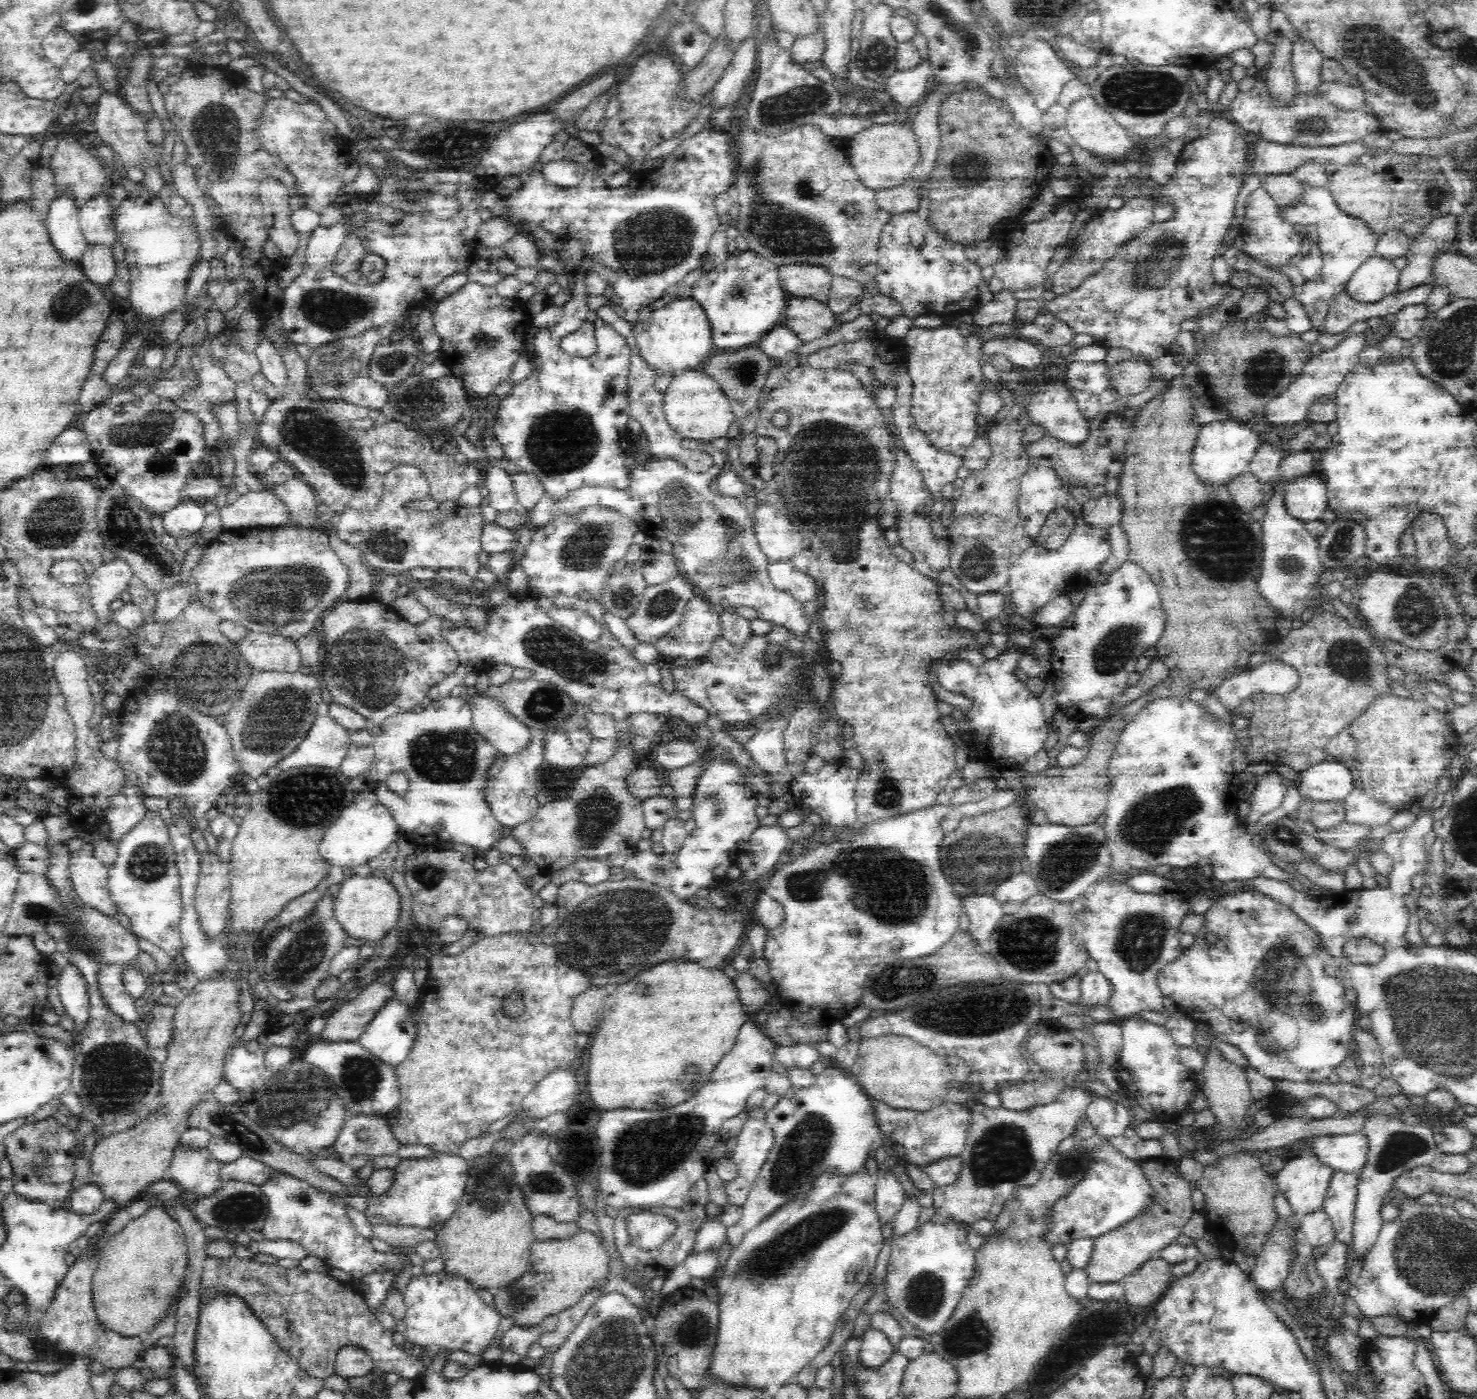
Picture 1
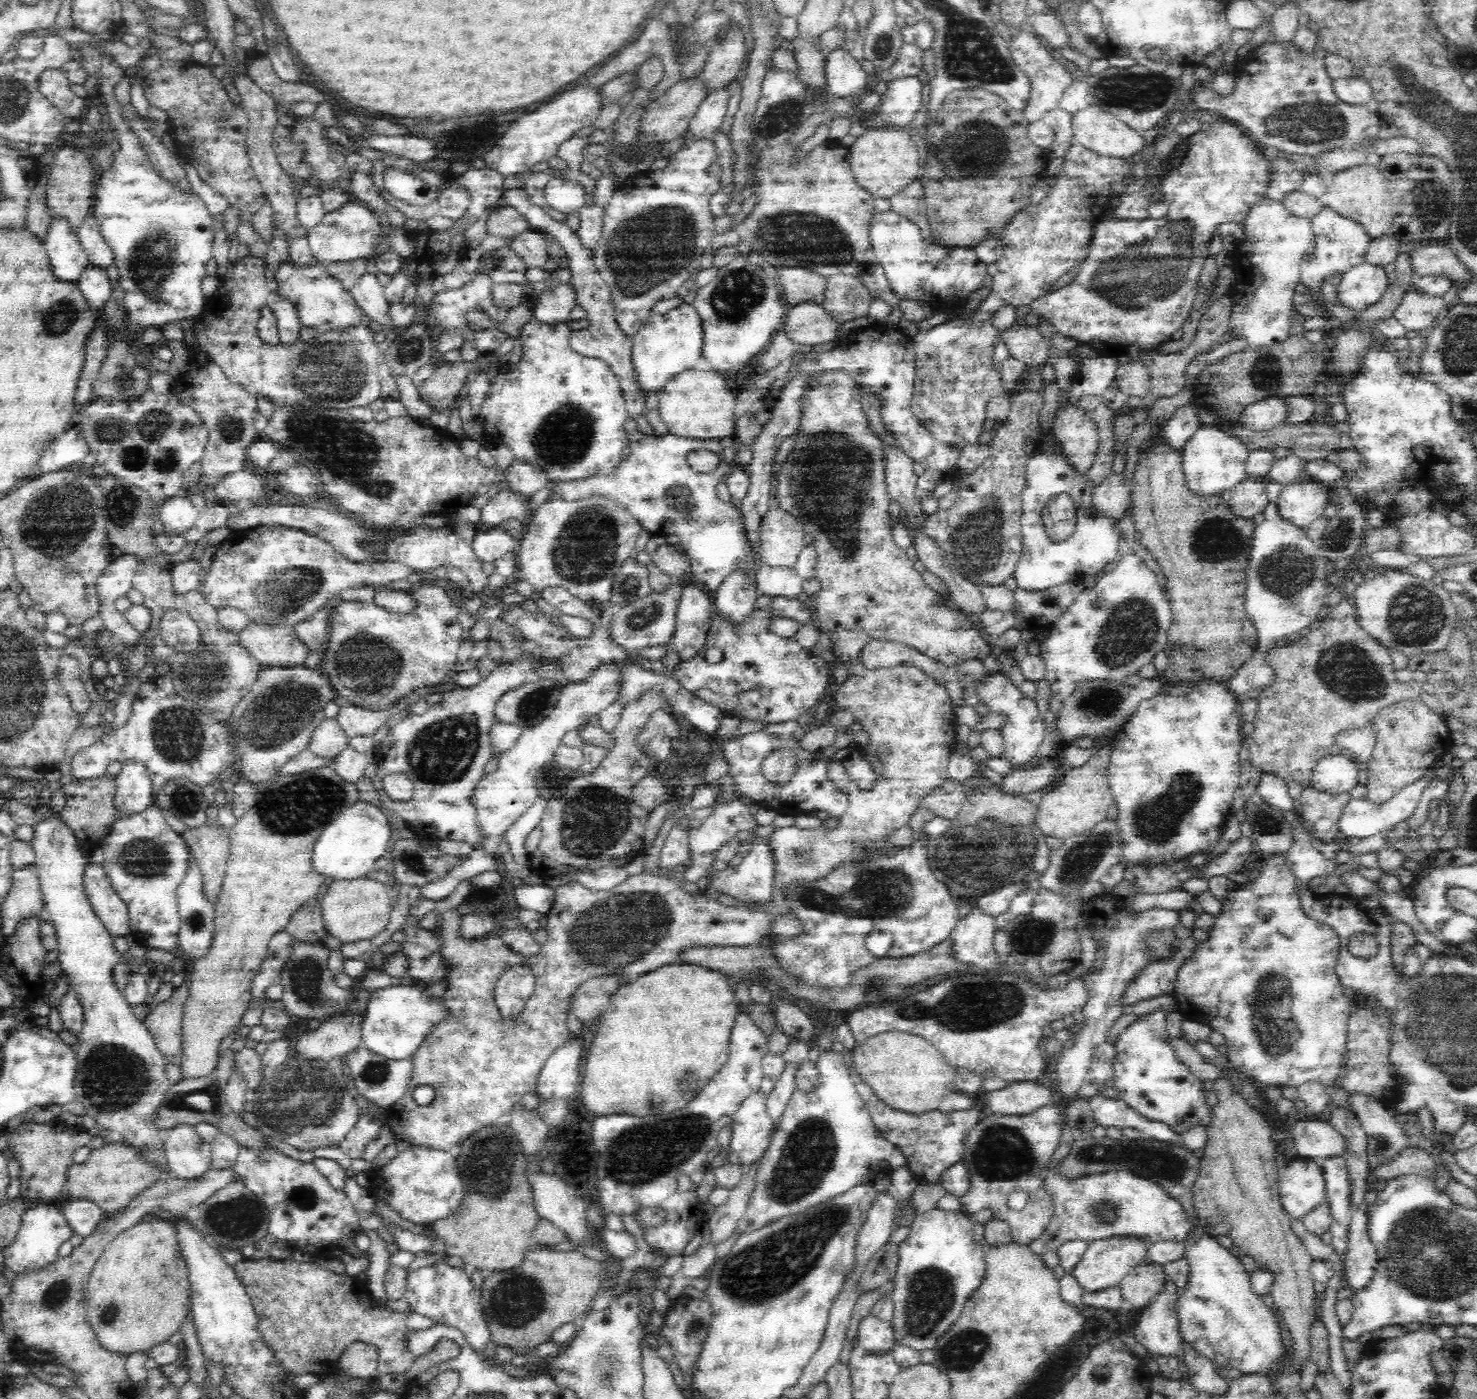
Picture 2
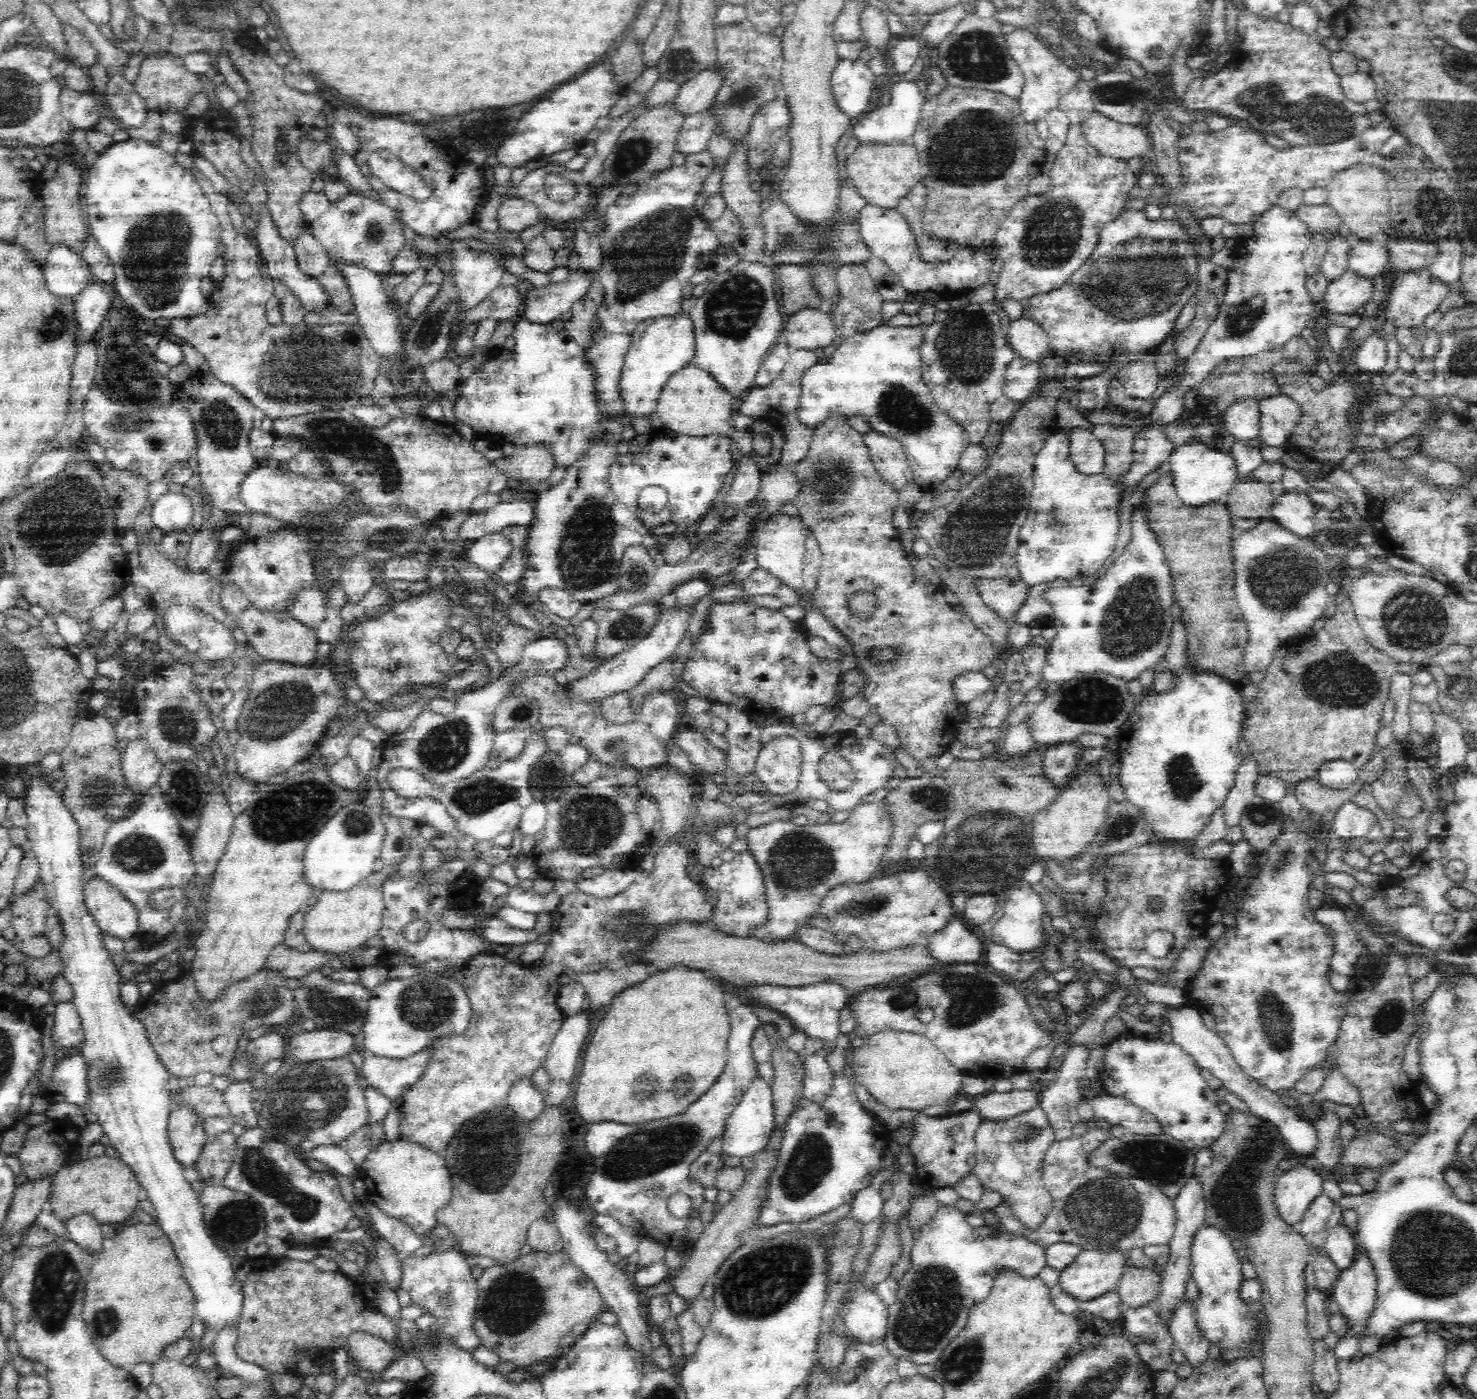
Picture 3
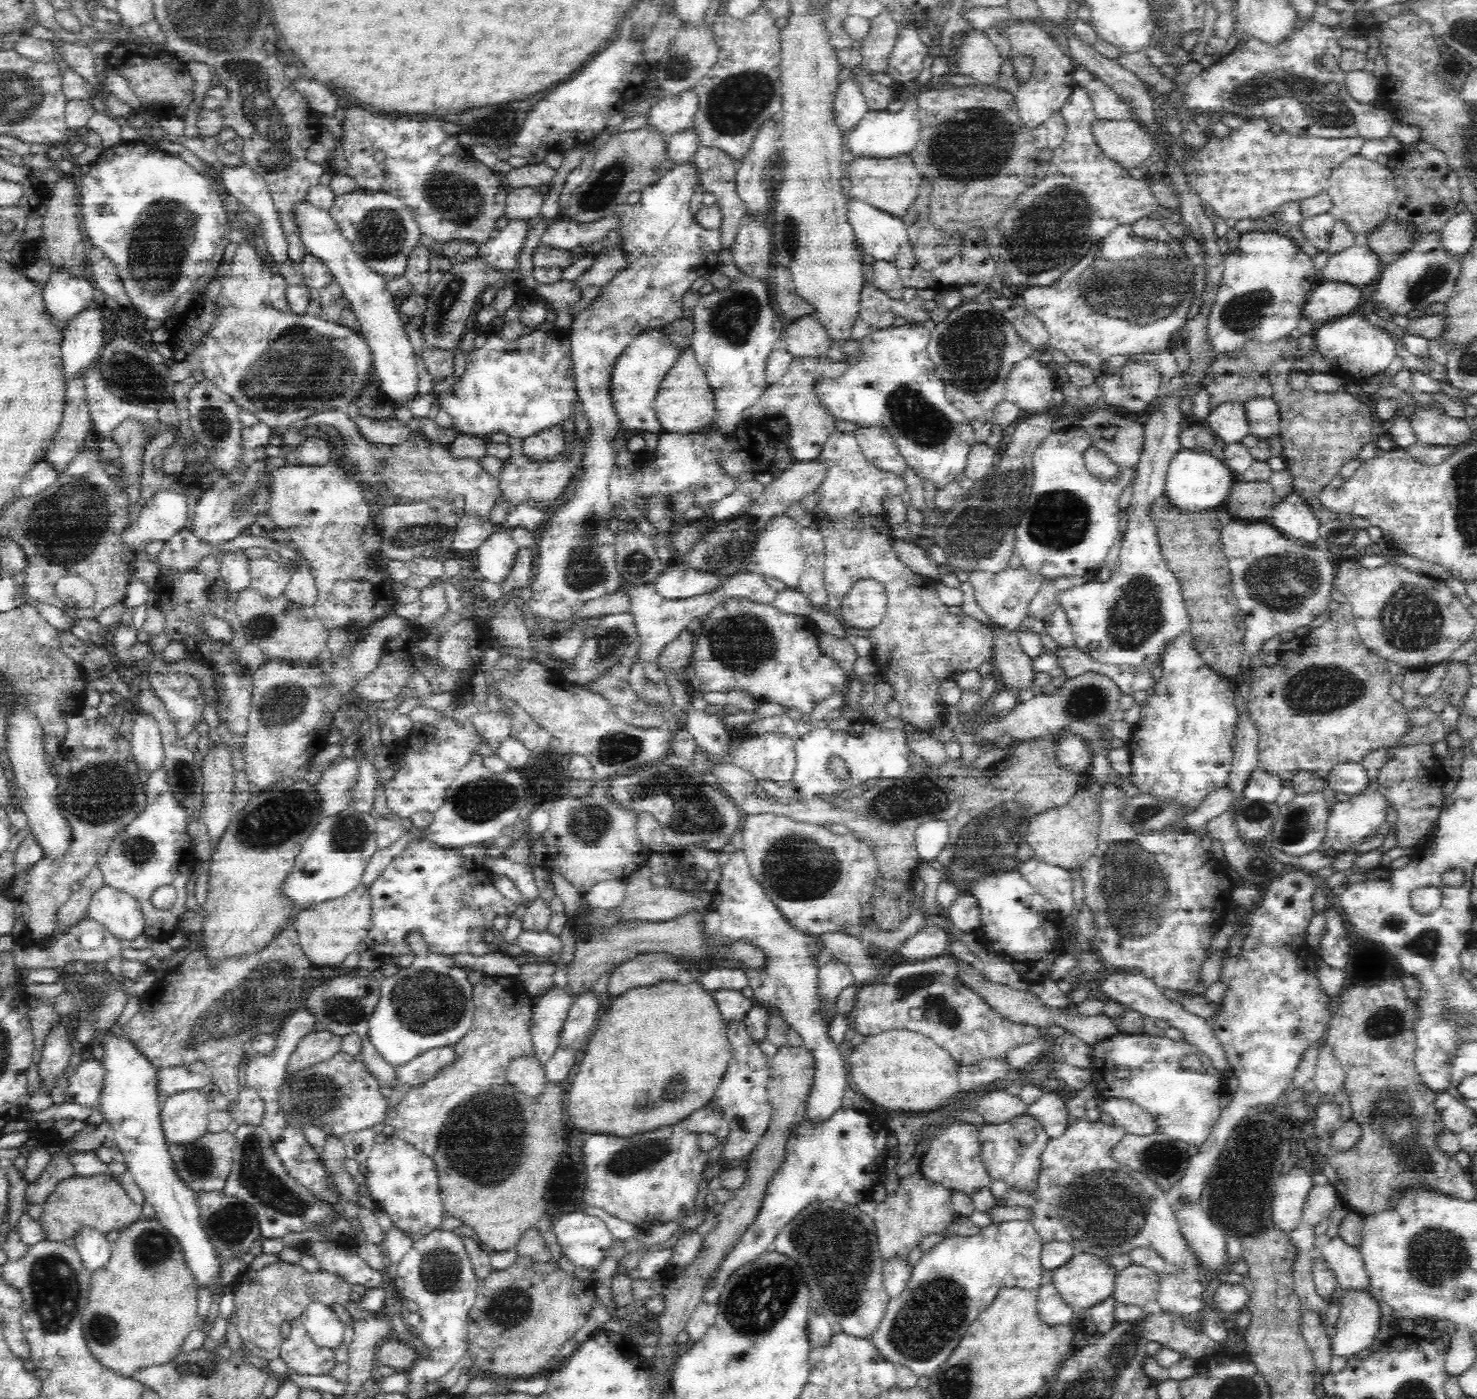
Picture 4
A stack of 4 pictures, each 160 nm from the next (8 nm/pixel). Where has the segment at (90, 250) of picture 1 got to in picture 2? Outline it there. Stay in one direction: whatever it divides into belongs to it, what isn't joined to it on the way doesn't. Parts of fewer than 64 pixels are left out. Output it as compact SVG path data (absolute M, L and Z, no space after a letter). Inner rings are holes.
M88 265L82 276L78 278L77 286L89 310L99 315L112 295L114 279L111 271Z

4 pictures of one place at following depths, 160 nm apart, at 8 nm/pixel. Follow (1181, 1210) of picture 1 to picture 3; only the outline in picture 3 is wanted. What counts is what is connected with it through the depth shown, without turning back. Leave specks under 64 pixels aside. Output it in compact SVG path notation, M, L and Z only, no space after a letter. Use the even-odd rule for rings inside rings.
M1084 1250L1060 1271L1059 1287L1069 1296L1086 1302L1115 1291L1124 1269L1127 1253Z

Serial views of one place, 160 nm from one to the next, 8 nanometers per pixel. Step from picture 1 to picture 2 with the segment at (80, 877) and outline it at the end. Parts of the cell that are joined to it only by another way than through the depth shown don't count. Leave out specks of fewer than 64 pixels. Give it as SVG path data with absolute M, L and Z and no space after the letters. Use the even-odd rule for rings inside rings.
M88 864L83 881L96 917L104 923L113 938L129 939L131 930L126 904L112 887L103 867L100 864Z

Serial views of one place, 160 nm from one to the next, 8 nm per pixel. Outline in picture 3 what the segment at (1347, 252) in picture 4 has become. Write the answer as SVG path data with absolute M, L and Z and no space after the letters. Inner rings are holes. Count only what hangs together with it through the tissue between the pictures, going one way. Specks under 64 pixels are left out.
M1382 238L1359 240L1350 249L1347 271L1358 277L1374 279L1388 269L1388 253Z

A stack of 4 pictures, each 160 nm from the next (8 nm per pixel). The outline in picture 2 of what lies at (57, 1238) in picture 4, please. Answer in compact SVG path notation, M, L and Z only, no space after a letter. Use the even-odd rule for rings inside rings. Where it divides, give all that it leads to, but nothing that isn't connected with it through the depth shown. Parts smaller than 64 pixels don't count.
M108 1143L98 1149L92 1149L84 1164L73 1163L68 1170L63 1192L67 1202L86 1198L88 1202L98 1206L105 1217L122 1212L138 1194L151 1188L162 1178L162 1173L148 1165L143 1158L124 1143Z

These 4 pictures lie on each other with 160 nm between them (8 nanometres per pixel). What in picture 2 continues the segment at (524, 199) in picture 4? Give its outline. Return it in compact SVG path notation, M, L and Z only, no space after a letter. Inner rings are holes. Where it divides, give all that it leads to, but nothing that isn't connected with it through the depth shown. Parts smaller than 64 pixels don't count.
M499 206L487 220L488 234L496 237L512 237L531 230L528 220L512 206Z

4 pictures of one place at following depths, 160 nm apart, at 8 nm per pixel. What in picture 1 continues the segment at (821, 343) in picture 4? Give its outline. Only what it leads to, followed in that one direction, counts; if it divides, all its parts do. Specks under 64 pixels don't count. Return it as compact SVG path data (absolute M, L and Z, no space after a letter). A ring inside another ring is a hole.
M790 298L779 320L802 343L826 336L836 321L835 315L825 304L812 298Z

